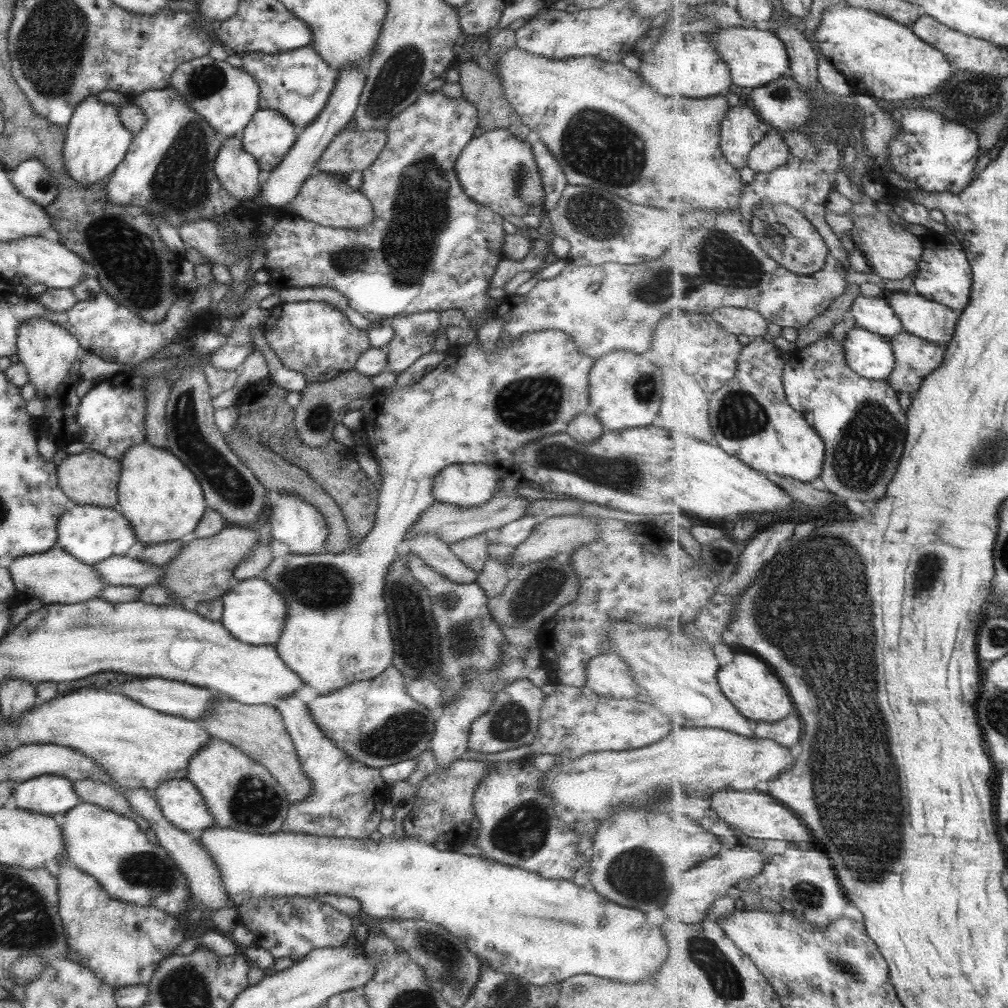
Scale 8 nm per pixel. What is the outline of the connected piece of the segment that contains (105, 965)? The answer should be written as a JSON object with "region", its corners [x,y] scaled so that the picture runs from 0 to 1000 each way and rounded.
{"region":[[[61,849],[56,871],[57,904],[64,928],[64,948],[90,962],[113,982],[144,977],[158,953],[169,949],[184,932],[184,918],[152,899],[140,900],[107,891],[100,878]]]}

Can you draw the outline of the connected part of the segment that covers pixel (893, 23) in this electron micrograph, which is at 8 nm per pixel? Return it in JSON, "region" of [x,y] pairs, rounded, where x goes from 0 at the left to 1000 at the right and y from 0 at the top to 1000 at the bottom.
{"region":[[[838,3],[826,6],[818,12],[809,37],[813,54],[823,59],[826,65],[840,76],[848,93],[862,93],[870,98],[884,100],[908,99],[914,95],[920,97],[944,75],[945,65],[937,51],[930,50],[930,47],[914,40],[913,35],[908,34],[905,27],[860,8],[846,8]]]}

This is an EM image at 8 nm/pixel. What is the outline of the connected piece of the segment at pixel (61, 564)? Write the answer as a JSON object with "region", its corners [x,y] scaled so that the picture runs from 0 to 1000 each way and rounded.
{"region":[[[59,544],[14,554],[6,564],[15,585],[23,587],[29,593],[38,593],[44,600],[68,600],[94,594],[103,580],[91,562],[78,558]]]}

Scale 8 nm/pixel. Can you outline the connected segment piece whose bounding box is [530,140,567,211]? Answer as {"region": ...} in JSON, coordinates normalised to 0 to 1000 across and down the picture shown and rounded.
{"region":[[[536,139],[526,143],[532,168],[534,169],[540,190],[540,208],[544,209],[551,204],[556,192],[563,183],[557,166],[547,151]]]}

